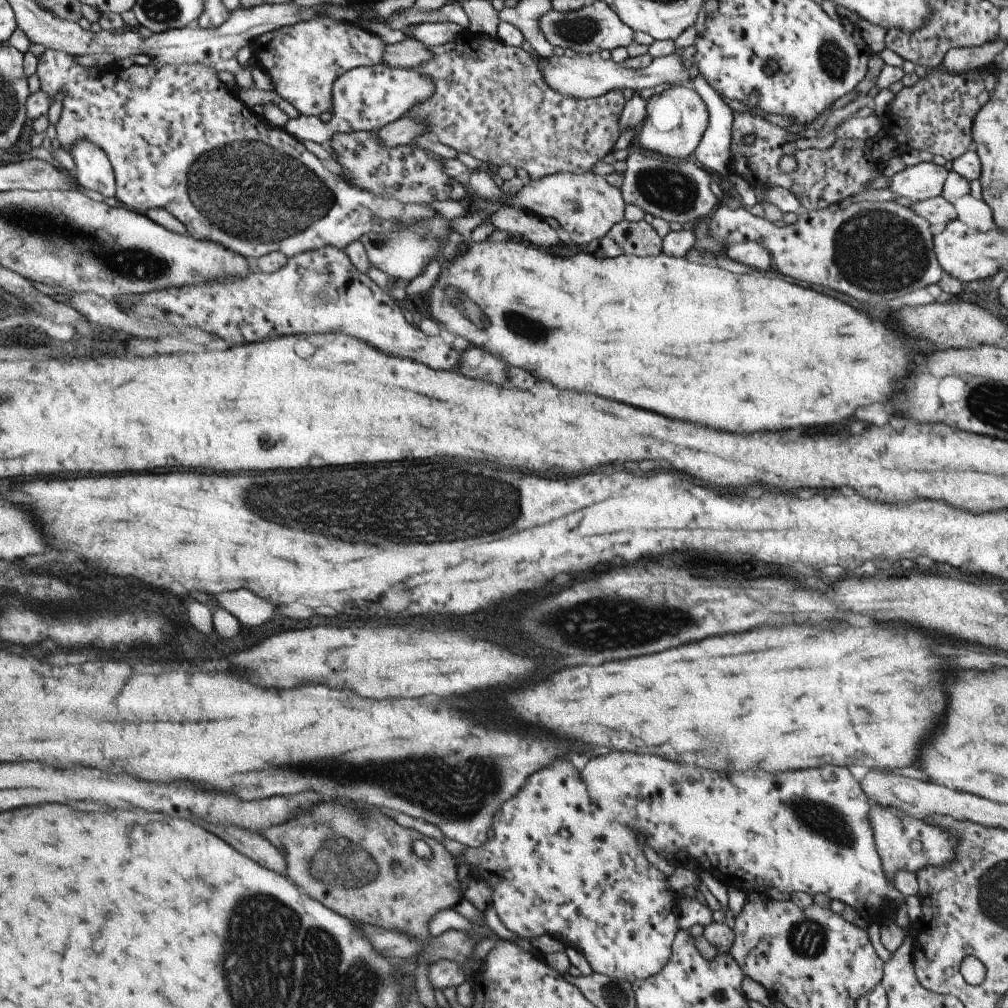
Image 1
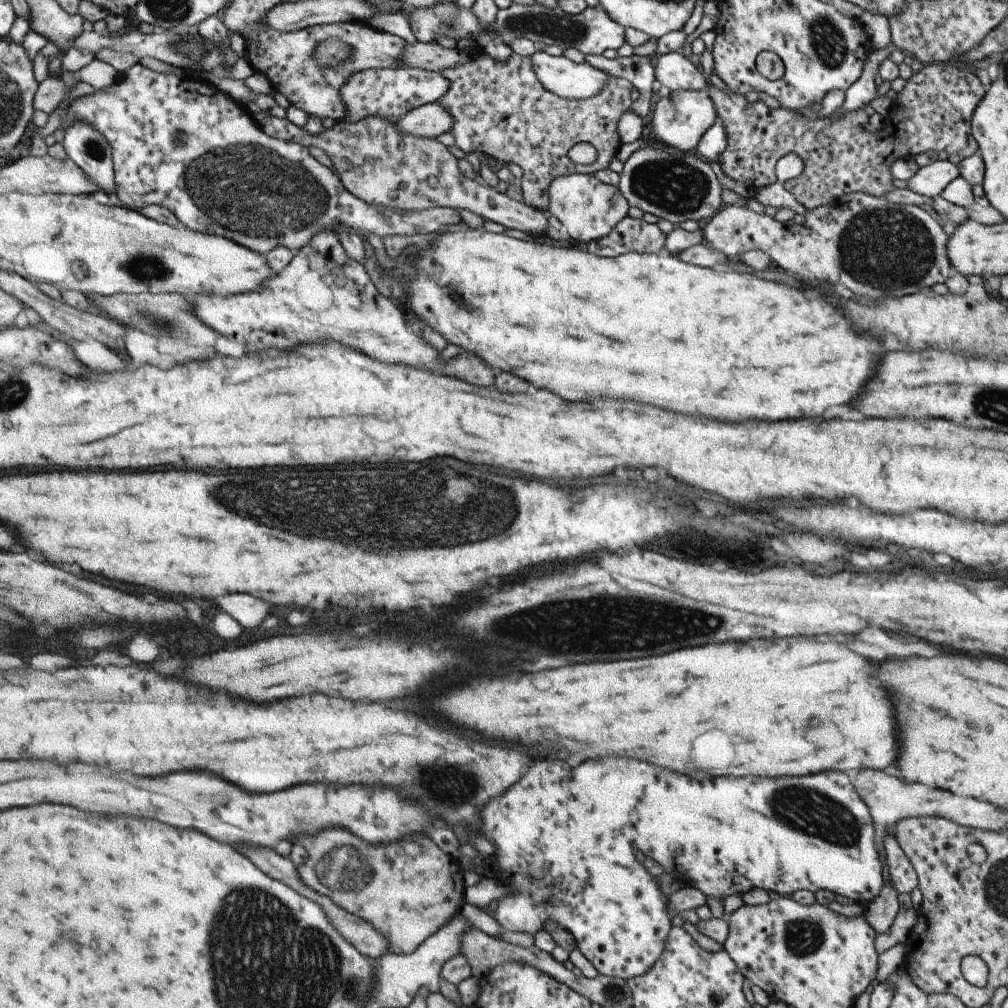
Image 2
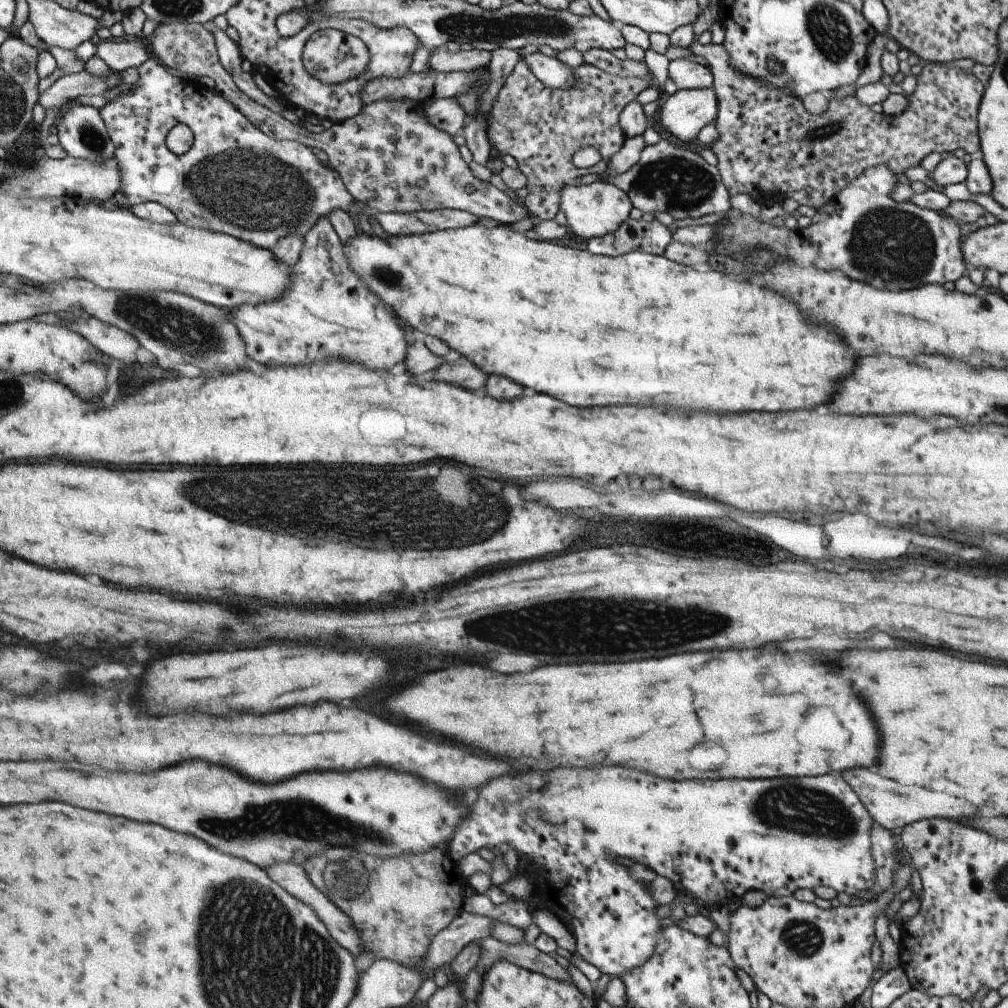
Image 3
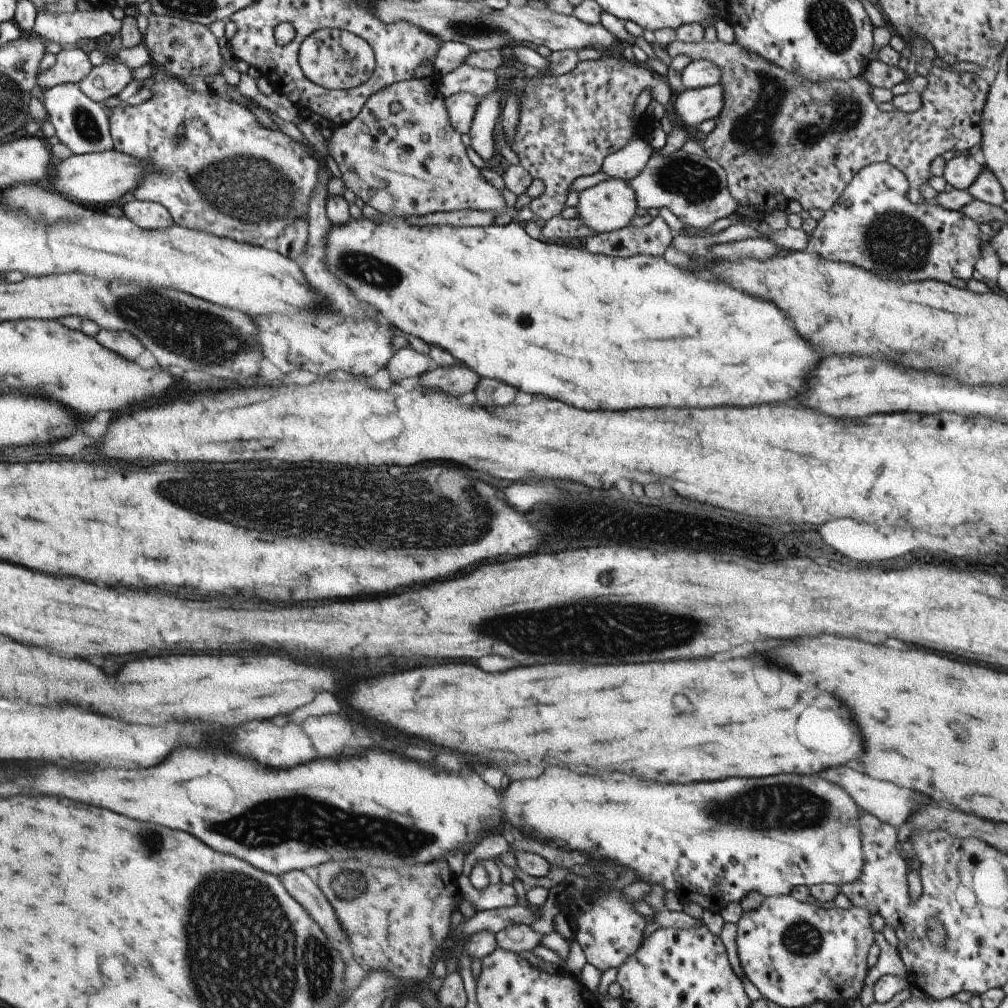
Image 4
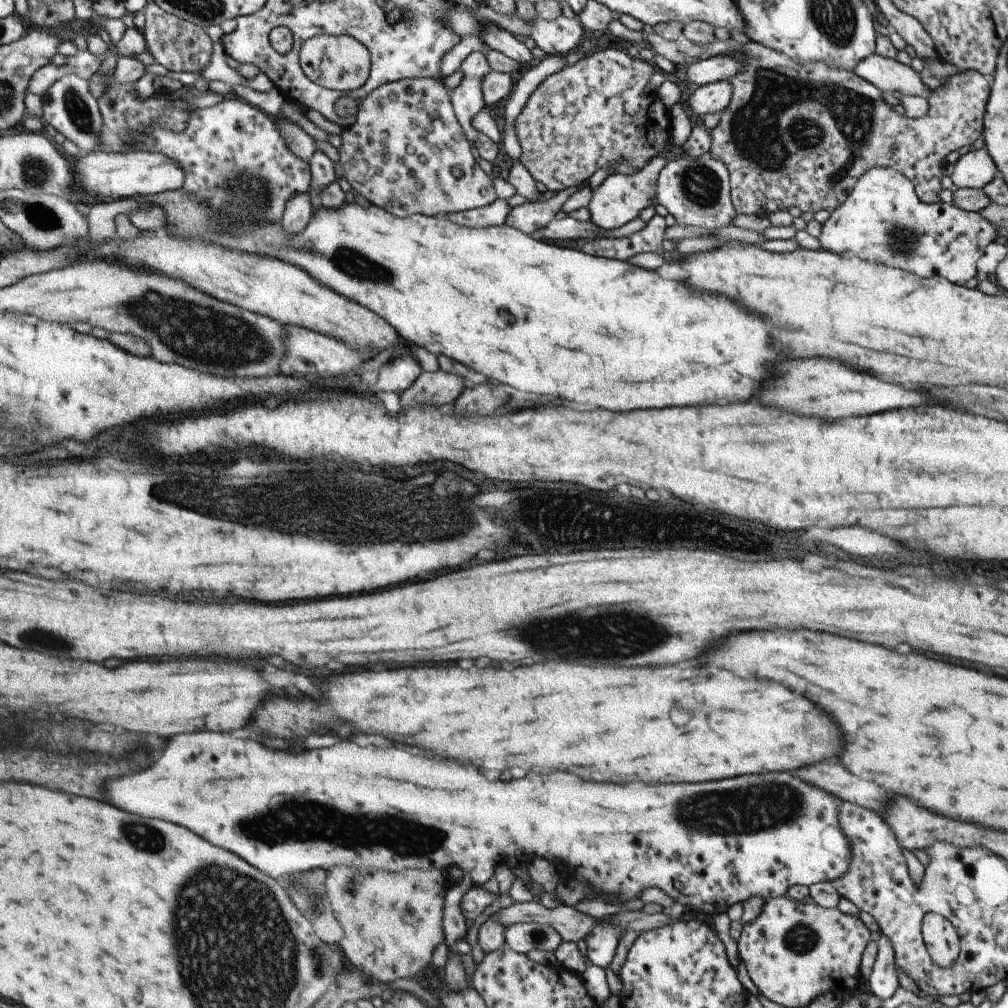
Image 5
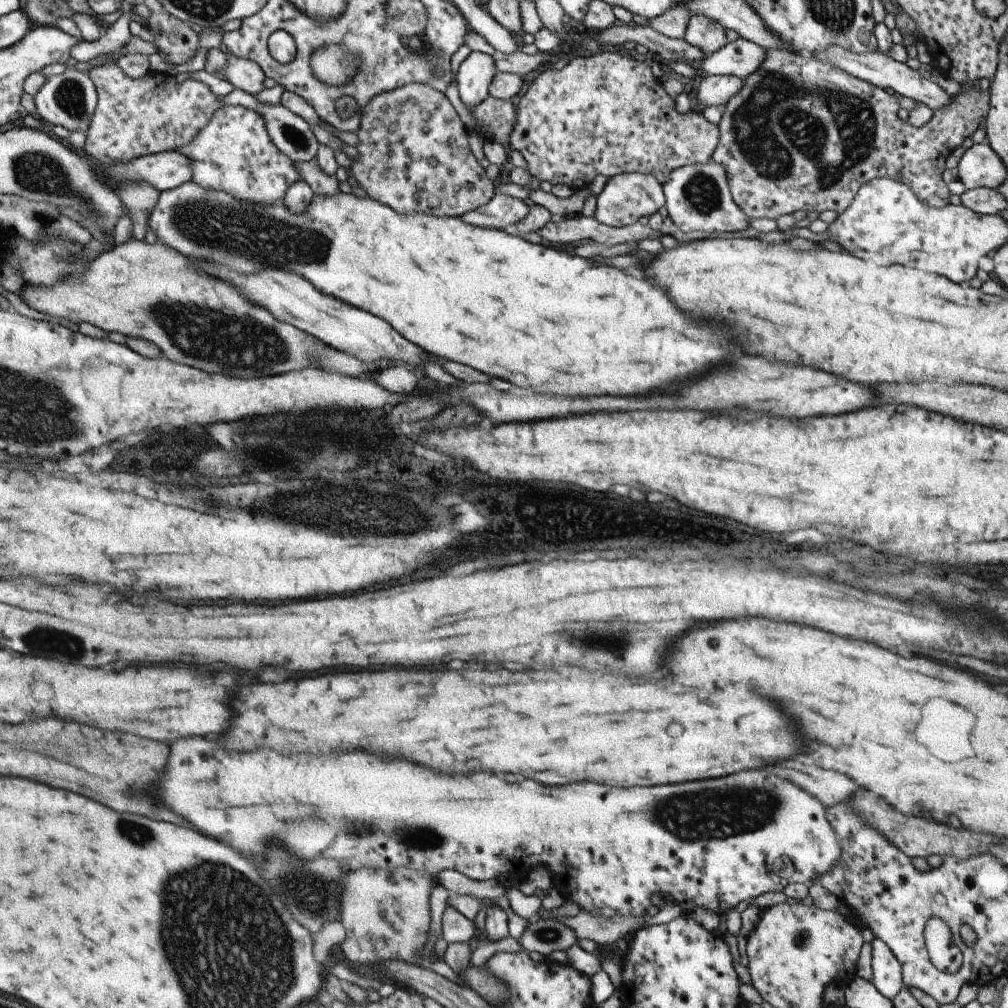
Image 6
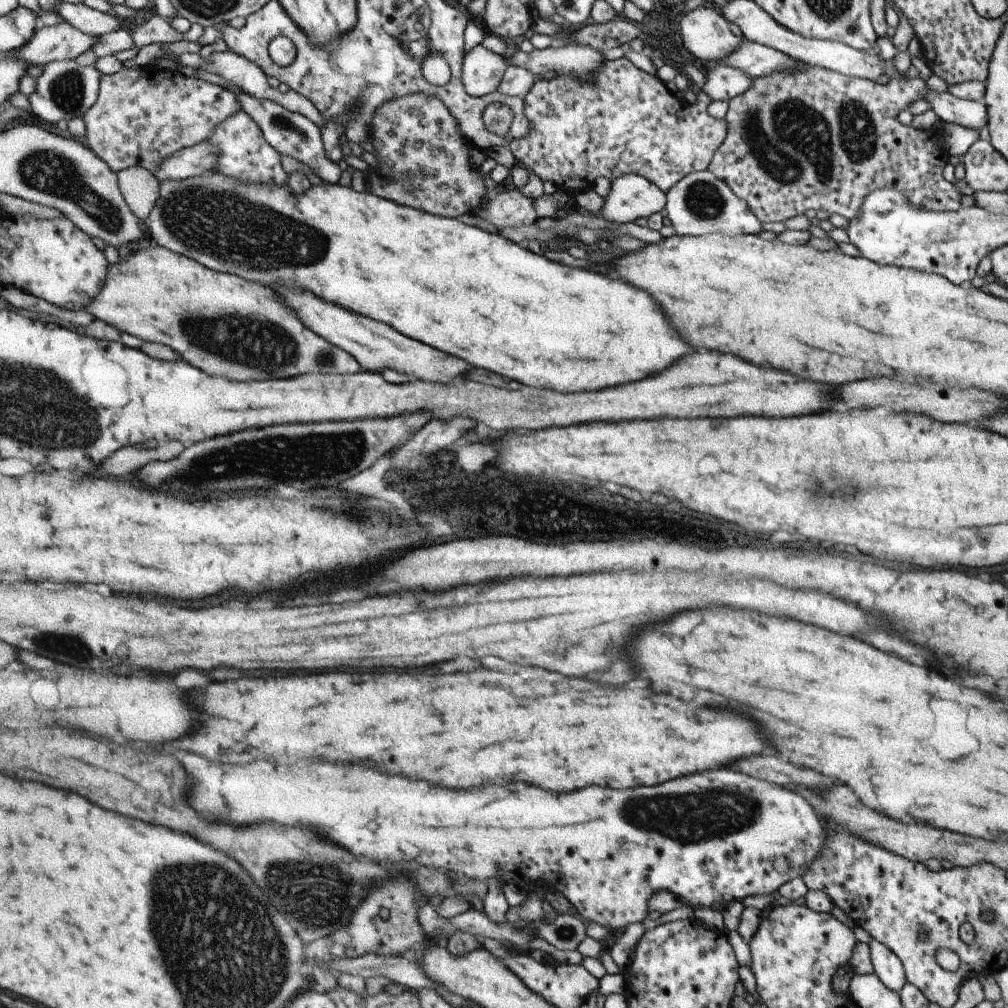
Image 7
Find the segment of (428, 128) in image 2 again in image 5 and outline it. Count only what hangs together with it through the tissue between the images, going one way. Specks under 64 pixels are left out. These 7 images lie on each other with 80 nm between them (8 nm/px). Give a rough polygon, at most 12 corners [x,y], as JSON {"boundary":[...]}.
{"boundary":[[482,53],[463,58],[450,103],[466,139],[485,106],[481,83],[490,68]]}

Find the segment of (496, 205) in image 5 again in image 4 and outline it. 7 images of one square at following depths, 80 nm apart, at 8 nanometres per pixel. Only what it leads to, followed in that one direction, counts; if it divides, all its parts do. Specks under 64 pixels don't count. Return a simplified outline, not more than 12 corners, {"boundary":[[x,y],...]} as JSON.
{"boundary":[[443,211],[404,218],[408,223],[480,227],[493,225],[491,211]]}

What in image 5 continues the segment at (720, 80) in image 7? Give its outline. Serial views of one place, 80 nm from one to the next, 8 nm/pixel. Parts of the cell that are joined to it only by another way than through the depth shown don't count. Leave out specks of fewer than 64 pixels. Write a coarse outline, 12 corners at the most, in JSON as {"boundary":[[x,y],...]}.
{"boundary":[[729,81],[698,86],[684,108],[702,118],[721,112],[729,102]]}

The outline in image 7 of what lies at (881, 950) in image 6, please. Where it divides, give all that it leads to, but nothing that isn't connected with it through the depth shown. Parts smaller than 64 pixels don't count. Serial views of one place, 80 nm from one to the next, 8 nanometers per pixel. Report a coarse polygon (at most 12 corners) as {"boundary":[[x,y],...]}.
{"boundary":[[871,939],[872,973],[898,993],[906,983],[901,961],[884,944]]}

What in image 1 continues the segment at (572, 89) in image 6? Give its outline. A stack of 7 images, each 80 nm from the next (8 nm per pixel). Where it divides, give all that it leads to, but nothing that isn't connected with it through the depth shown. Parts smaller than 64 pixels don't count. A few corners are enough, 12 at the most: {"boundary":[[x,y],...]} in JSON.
{"boundary":[[465,28],[415,70],[405,115],[529,181],[612,151],[621,89],[545,84],[531,54]]}

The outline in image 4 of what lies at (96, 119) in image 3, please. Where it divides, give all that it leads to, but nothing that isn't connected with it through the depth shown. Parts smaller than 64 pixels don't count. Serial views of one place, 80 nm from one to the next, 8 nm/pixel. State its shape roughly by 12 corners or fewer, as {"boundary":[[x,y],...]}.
{"boundary":[[77,83],[42,92],[54,135],[73,155],[112,148],[100,103]]}

